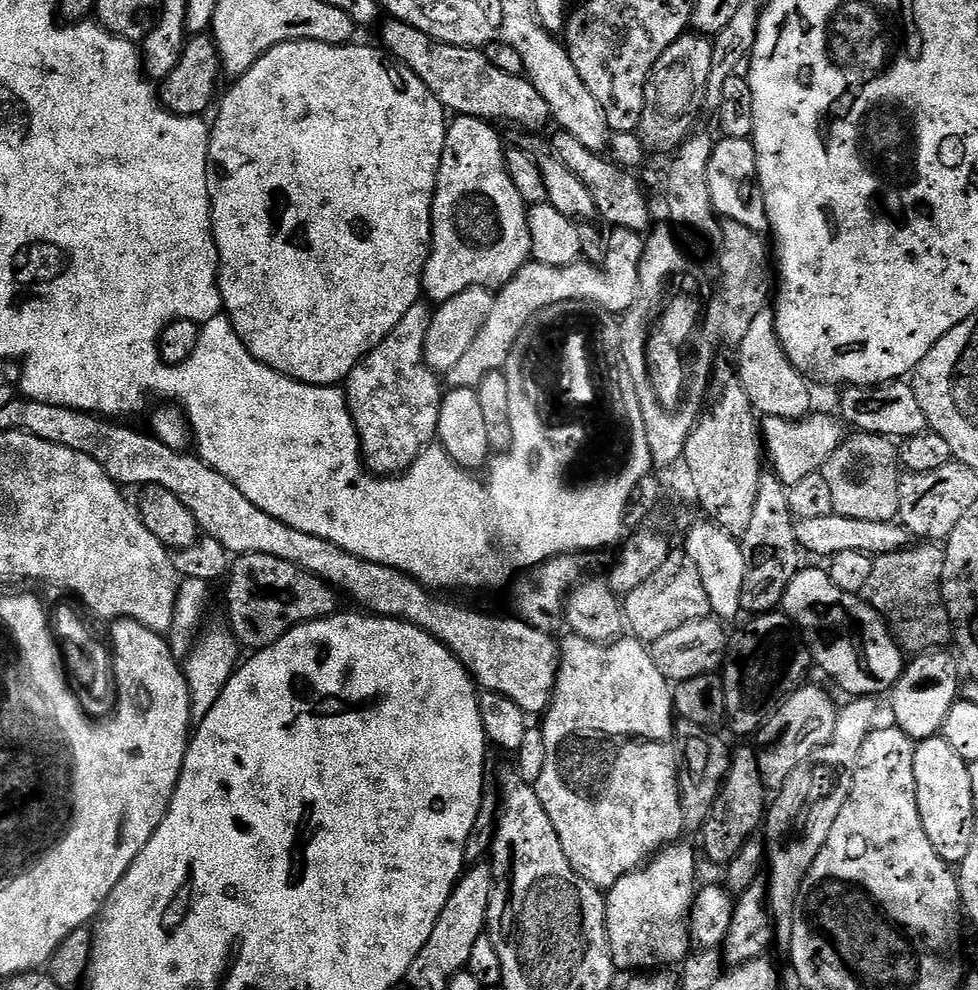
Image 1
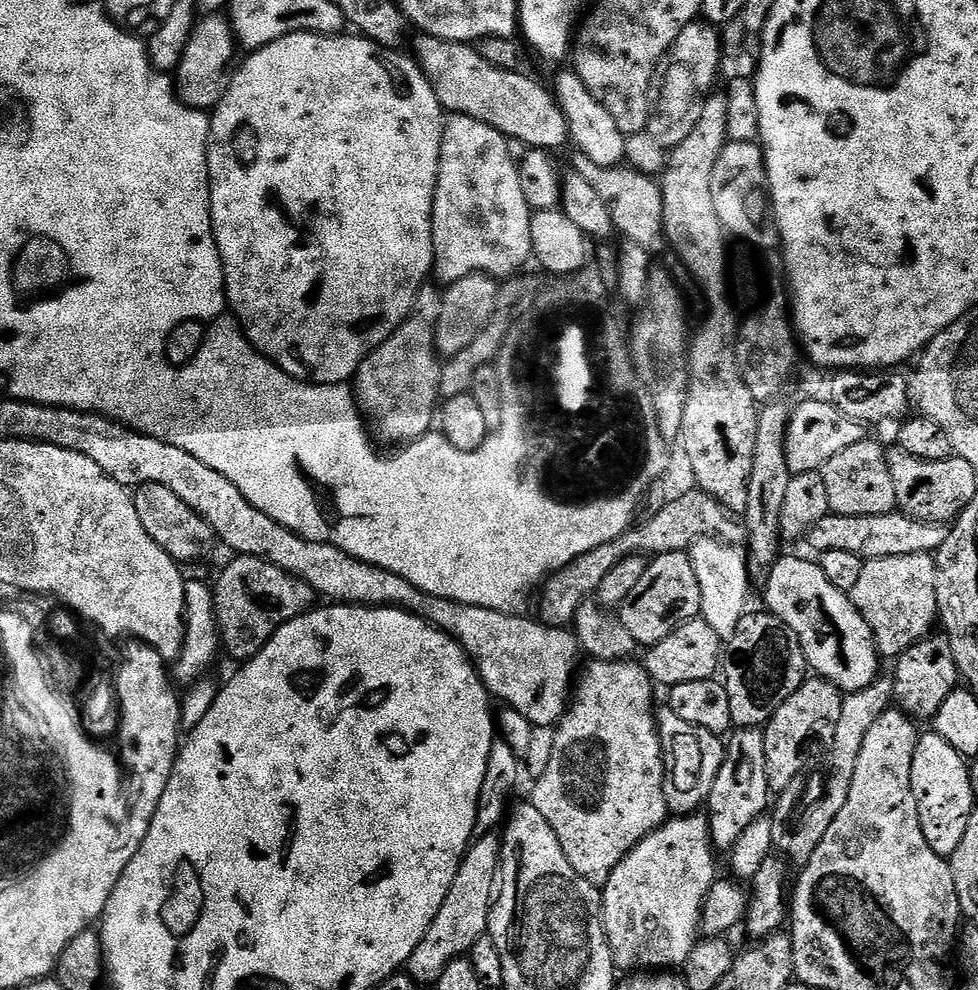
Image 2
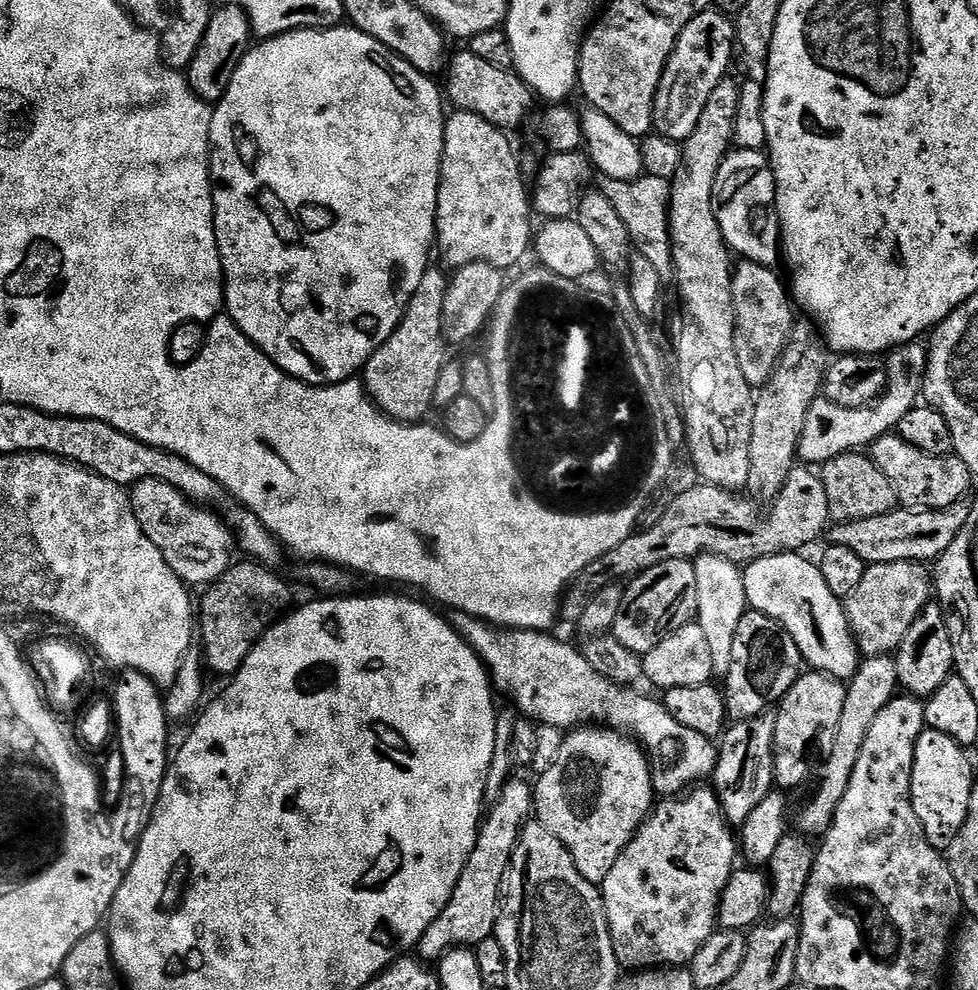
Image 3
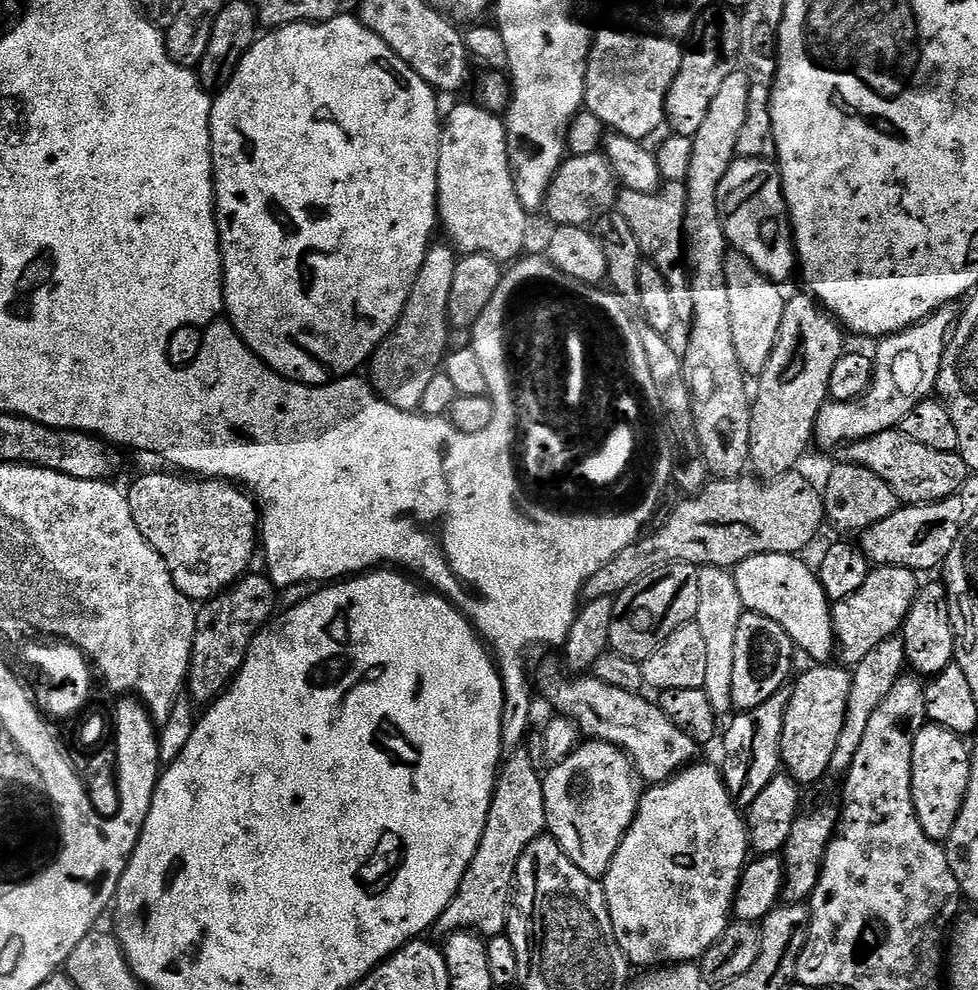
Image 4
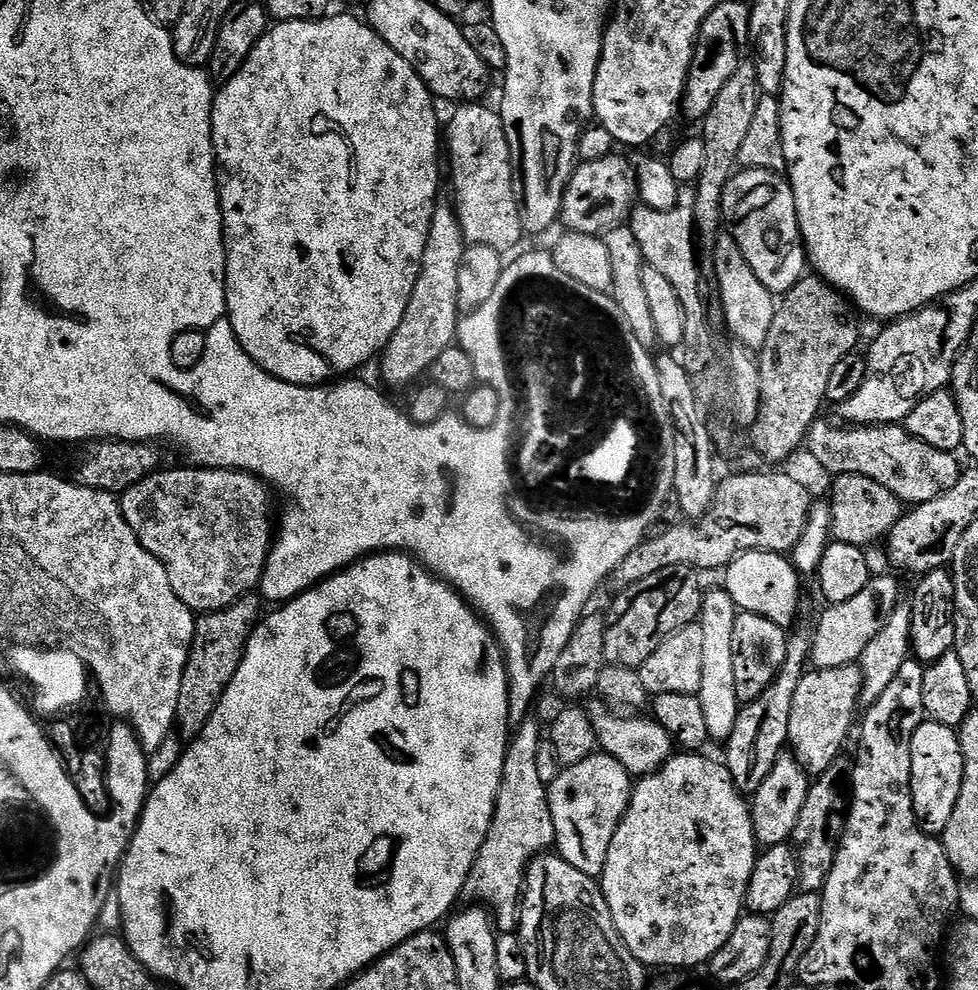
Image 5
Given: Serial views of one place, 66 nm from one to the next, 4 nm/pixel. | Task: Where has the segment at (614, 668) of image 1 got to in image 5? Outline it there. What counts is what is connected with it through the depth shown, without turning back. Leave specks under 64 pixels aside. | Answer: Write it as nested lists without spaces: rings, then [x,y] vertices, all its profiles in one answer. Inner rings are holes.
[[[603,754],[582,758],[582,762],[569,768],[561,767],[552,783],[547,785],[550,818],[554,822],[556,835],[554,848],[563,860],[574,866],[574,870],[582,870],[582,874],[593,878],[603,876],[610,842],[614,842],[614,834],[626,814],[633,787],[634,777],[624,769],[622,762],[618,762],[613,756]]]

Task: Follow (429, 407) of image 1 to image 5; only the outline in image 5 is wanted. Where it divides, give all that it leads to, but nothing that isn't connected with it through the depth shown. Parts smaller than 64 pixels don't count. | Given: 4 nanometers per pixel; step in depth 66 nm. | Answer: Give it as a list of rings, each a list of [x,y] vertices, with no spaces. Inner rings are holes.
[[[438,206],[432,215],[420,273],[414,282],[406,314],[402,314],[398,330],[394,330],[390,342],[378,360],[380,376],[390,387],[404,388],[412,383],[415,385],[423,372],[425,375],[432,369],[438,354],[453,347],[457,339],[457,323],[462,316],[458,306],[458,266],[462,266],[465,247],[466,241],[456,217],[455,207]]]

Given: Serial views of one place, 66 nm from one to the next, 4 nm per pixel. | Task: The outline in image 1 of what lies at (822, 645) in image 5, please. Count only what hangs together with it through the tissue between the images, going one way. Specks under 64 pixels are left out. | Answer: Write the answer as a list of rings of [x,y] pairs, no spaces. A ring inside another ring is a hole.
[[[920,542],[873,559],[870,579],[862,596],[884,617],[895,641],[908,654],[940,650],[953,639],[952,619],[944,605],[940,583],[944,577],[944,548],[936,542]]]

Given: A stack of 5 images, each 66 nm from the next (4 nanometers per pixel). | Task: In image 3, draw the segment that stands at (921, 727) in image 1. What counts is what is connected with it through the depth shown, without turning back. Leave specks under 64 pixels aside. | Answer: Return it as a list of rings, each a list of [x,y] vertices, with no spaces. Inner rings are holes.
[[[929,602],[922,614],[914,618],[914,626],[906,630],[906,638],[894,653],[898,666],[898,682],[900,688],[909,696],[927,698],[935,694],[951,676],[956,667],[954,654],[954,637],[948,627],[946,613],[939,603]]]

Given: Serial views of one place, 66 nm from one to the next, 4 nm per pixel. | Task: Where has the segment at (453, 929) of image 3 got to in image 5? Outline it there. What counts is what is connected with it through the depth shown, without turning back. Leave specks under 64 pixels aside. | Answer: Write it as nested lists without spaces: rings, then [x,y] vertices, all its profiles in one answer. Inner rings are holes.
[[[535,718],[515,725],[511,733],[502,782],[490,830],[474,858],[474,866],[464,883],[463,899],[479,902],[494,917],[500,932],[516,932],[520,923],[520,898],[524,895],[524,873],[535,856],[547,853],[556,843],[554,822],[550,818],[548,790],[538,772],[540,724]]]

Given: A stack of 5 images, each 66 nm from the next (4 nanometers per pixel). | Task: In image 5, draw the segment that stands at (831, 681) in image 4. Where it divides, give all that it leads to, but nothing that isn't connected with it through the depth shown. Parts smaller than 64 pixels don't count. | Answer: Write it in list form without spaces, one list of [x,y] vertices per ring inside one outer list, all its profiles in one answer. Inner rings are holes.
[[[859,663],[838,666],[837,668],[817,668],[805,671],[798,682],[798,690],[794,690],[794,706],[790,706],[790,726],[788,727],[787,747],[793,758],[802,766],[802,770],[809,777],[815,778],[830,770],[835,760],[841,759],[844,743],[848,735],[853,735],[852,719],[856,716],[856,708],[861,707],[860,687],[862,686],[862,674]]]

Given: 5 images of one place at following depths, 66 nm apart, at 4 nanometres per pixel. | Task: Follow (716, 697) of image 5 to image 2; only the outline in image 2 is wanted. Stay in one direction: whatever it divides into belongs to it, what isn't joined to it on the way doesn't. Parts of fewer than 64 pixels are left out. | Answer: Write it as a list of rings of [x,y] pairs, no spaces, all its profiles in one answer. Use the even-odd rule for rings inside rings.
[[[714,538],[695,540],[690,549],[694,574],[698,574],[698,590],[702,590],[700,616],[710,625],[721,641],[727,642],[738,630],[738,622],[749,611],[748,562],[739,547],[723,544]]]

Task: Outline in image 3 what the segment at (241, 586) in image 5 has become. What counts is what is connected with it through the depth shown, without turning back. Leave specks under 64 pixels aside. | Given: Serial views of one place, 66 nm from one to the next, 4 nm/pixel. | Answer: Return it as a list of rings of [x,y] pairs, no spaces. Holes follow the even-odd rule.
[[[139,480],[131,485],[130,499],[138,526],[158,546],[162,558],[185,585],[207,586],[233,563],[234,537],[231,528],[215,511],[187,500],[179,490],[161,480]]]

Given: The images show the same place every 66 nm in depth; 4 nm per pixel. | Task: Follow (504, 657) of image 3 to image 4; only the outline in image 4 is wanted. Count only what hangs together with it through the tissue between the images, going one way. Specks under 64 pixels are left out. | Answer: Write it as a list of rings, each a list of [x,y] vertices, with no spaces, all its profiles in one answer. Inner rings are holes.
[[[584,674],[573,684],[567,684],[560,676],[548,676],[544,680],[544,696],[556,707],[555,711],[566,717],[568,720],[578,725],[581,733],[588,740],[602,740],[605,744],[613,744],[628,755],[632,761],[632,767],[636,769],[636,775],[645,785],[660,784],[663,780],[668,780],[677,772],[688,767],[697,759],[696,751],[698,745],[695,740],[691,740],[682,730],[678,730],[672,722],[666,718],[666,714],[661,710],[659,703],[643,700],[643,695],[618,690],[614,686],[606,686],[601,680],[597,680],[595,675]]]

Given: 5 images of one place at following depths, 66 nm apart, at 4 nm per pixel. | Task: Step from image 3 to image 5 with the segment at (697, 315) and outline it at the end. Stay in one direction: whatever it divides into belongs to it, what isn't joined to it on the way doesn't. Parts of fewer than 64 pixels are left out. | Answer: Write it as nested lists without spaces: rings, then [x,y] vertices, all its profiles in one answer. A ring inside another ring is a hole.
[[[752,62],[741,63],[739,70],[730,77],[730,82],[722,86],[718,98],[714,98],[714,106],[710,106],[710,114],[706,114],[706,118],[702,121],[704,159],[700,161],[700,176],[694,185],[695,231],[701,241],[702,239],[711,241],[721,231],[722,194],[737,167],[738,149],[742,147],[742,141],[746,138],[746,130],[750,130],[750,121],[754,118],[757,99],[756,65]]]

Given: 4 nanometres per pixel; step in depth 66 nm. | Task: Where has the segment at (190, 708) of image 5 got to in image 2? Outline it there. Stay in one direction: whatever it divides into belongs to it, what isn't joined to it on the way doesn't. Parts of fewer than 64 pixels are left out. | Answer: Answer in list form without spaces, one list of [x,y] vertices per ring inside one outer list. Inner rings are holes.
[[[236,554],[231,559],[221,570],[216,584],[214,580],[212,597],[223,651],[228,651],[236,662],[243,662],[256,657],[283,624],[311,612],[318,597],[306,582],[262,558]]]

